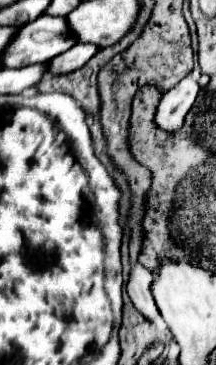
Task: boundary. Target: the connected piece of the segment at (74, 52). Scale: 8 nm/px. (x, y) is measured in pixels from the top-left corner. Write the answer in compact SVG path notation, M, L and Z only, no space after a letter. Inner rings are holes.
M74 44L70 52L64 52L62 56L56 56L50 60L50 74L66 74L82 68L94 54L98 52L96 46L92 44Z

